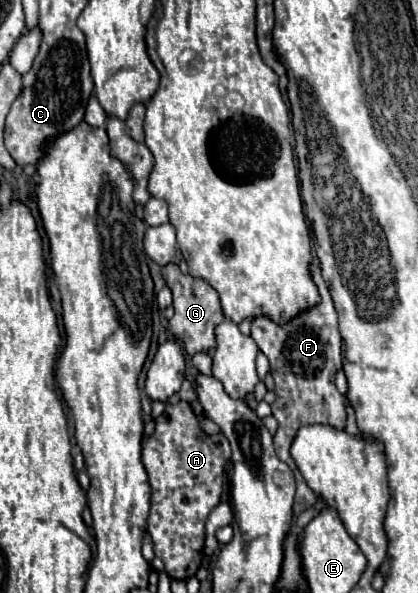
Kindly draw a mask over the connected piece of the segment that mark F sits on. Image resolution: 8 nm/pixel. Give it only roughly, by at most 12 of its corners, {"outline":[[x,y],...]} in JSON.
{"outline":[[317,257],[321,301],[251,337],[271,363],[275,453],[297,481],[293,511],[315,505],[289,455],[301,425],[345,427],[337,311]]}

